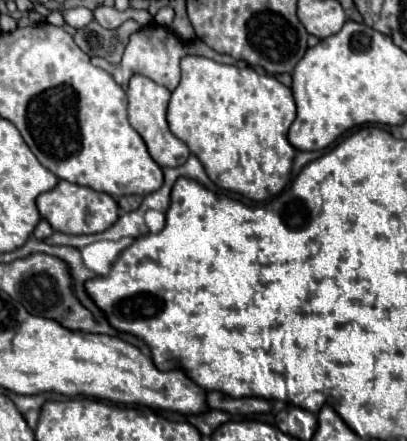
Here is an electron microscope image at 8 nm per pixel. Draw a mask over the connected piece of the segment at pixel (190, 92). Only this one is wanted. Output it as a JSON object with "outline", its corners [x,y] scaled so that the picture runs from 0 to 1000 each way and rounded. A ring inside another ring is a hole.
{"outline":[[[455,127],[445,136],[445,186],[420,213],[410,277],[415,295],[464,331],[464,340],[494,363],[514,404],[548,431],[582,435],[612,454],[646,458],[681,444],[715,404],[715,372],[725,336],[705,317],[710,286],[727,265],[720,213],[681,177],[636,168],[622,154],[582,154],[538,145],[494,127]]]}

